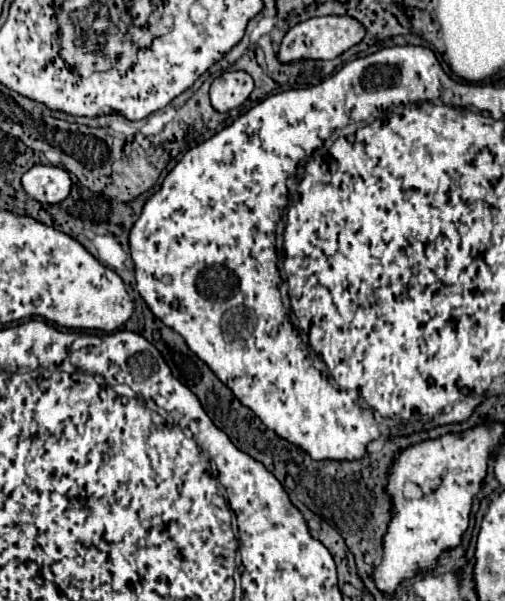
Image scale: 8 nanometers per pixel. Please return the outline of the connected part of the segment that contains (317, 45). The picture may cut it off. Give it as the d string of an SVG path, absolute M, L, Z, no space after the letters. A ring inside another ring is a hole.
M322 16L322 18L310 18L306 22L296 24L286 32L286 36L280 42L278 50L278 62L292 64L298 60L332 60L346 52L348 48L356 46L364 38L366 30L362 24L350 16Z

